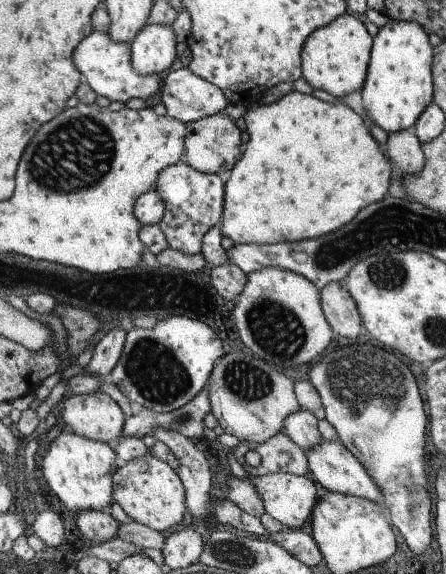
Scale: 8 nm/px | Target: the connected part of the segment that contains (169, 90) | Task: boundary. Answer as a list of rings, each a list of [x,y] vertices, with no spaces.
[[[189,67],[165,75],[162,104],[167,115],[184,124],[223,113],[229,105],[218,86],[200,78]]]

